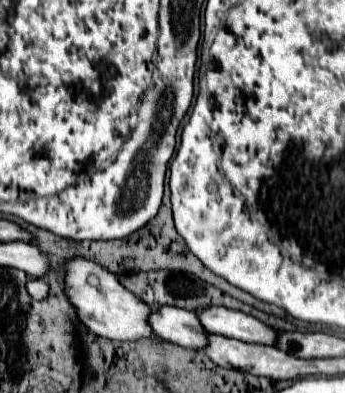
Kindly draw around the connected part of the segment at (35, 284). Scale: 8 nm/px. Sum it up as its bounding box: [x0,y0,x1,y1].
[28,279,50,299]

